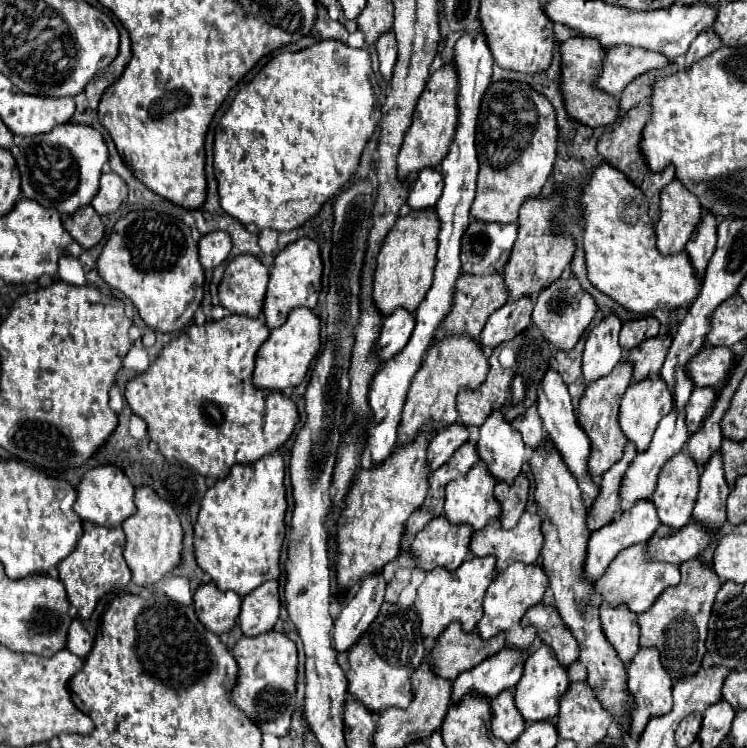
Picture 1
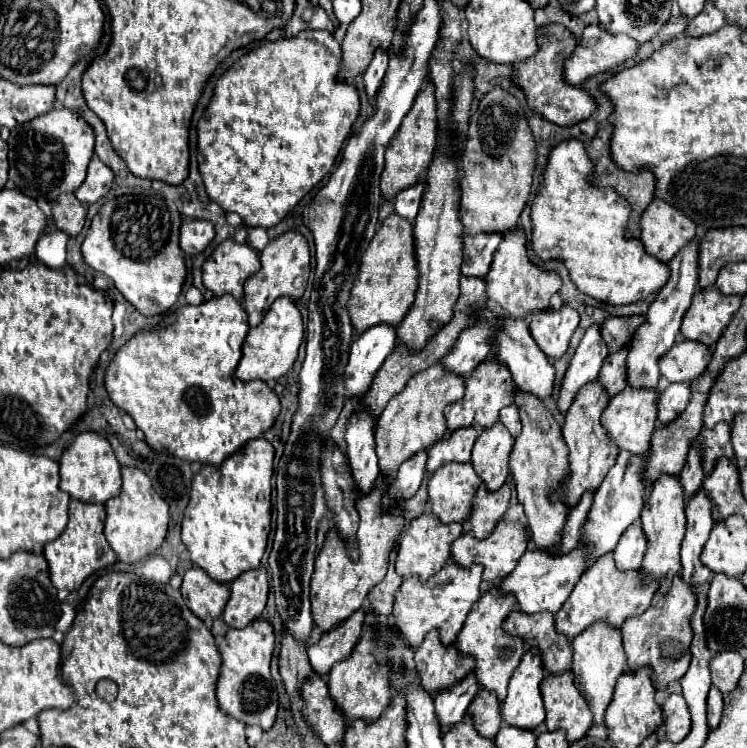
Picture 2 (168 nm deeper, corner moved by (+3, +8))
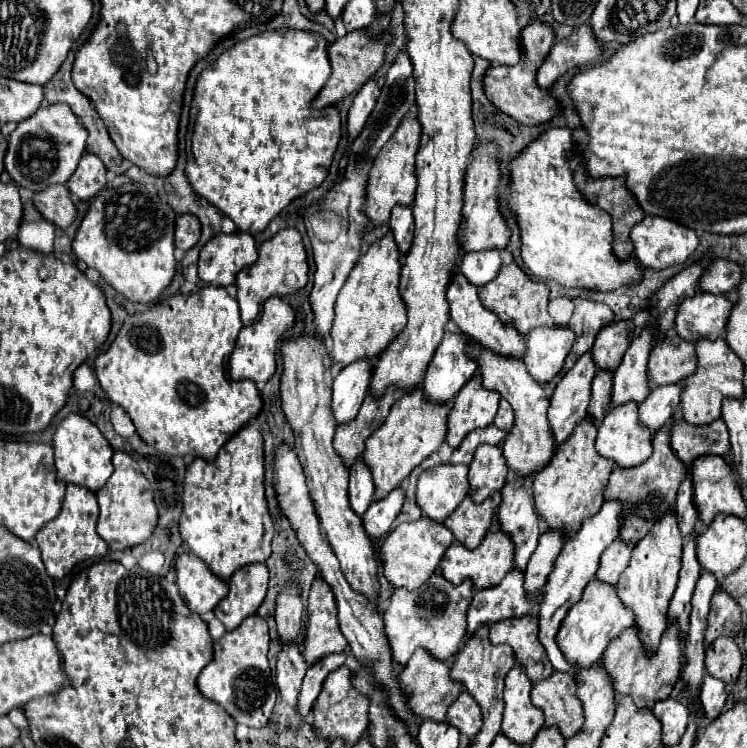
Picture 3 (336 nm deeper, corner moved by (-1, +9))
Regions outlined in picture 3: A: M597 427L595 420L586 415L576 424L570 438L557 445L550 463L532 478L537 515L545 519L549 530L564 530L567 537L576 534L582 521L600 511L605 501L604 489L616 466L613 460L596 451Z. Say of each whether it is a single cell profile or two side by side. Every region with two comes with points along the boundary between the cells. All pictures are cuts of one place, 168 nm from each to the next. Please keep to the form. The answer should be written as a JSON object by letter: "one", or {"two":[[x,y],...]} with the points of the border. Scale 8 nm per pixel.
{"A":"one"}

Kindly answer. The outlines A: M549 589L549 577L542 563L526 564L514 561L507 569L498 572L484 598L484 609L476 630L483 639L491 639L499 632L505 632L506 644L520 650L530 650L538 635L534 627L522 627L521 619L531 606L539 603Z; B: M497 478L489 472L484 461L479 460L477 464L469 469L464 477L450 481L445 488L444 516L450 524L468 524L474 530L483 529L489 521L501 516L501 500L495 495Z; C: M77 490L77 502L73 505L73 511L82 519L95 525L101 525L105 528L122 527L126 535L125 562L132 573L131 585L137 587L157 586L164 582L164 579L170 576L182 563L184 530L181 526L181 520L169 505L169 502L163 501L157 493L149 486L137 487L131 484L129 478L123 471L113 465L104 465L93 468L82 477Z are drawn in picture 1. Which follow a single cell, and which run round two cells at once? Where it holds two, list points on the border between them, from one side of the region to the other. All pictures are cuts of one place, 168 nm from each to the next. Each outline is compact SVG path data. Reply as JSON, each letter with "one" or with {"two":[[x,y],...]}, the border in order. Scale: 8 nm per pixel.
{"A":"one","B":"one","C":{"two":[[135,488],[133,500],[136,510],[119,525]]}}

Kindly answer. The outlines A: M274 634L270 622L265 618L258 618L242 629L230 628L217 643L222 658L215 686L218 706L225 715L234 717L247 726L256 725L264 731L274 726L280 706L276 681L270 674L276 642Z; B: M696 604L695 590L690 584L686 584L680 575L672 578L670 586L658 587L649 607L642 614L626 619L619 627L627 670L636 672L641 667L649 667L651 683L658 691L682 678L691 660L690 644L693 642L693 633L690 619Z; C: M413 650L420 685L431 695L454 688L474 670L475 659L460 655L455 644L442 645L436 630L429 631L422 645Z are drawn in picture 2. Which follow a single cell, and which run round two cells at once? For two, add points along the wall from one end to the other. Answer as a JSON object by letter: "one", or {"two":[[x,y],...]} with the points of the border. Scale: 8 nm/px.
{"A":"one","B":"one","C":"one"}

